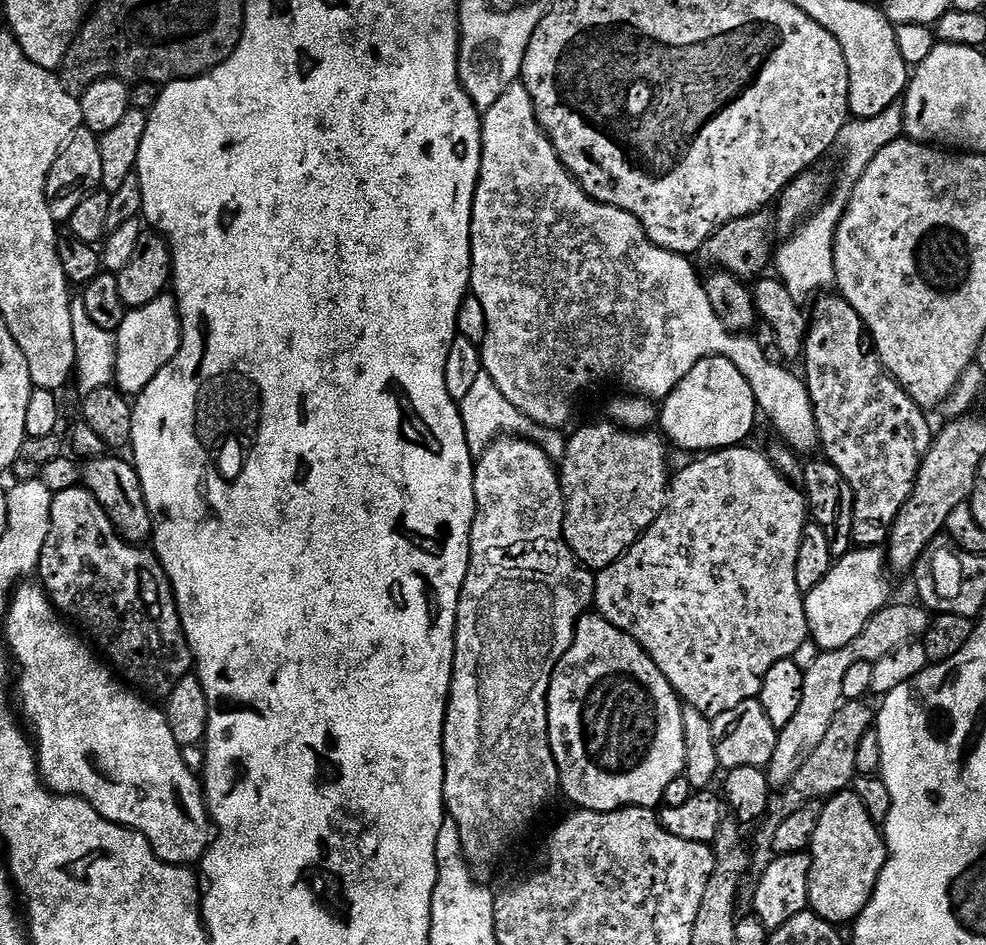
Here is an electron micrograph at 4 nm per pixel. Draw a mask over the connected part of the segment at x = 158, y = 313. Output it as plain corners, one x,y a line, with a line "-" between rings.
165,294
154,298
141,308
125,311
122,326
116,331
117,338
117,364
115,387
119,388
125,396
135,398
140,395
150,382
178,354
180,349
180,311
176,305
176,297

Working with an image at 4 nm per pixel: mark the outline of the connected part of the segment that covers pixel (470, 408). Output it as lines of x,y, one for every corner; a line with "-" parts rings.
482,370
478,374
473,388
466,393
466,398
462,398
458,403
460,417
466,430
466,442
470,446
473,457
479,458
495,440
507,434
512,438
523,438
539,444
540,449
553,462
564,459
564,451
568,445
565,433
555,428
546,428
542,424
535,424
530,418
526,418
526,414
522,414
522,410
518,410
518,406
514,406
514,402
506,399
506,394
502,394
498,386
494,386
488,372

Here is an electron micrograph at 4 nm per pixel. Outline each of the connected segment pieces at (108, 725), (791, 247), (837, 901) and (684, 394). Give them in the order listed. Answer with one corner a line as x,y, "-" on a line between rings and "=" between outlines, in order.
32,582
21,583
12,593
8,617
3,620
2,628
8,639
6,648
14,661
15,671
16,668
20,671
20,677
14,680
14,692
20,695
18,708
23,723
34,733
41,781
52,792
85,800
98,810
98,814
102,814
102,818
141,832
158,858
171,864
195,865
204,859
204,853
208,851
214,825
208,815
201,777
186,770
181,746
174,742
170,722
159,707
147,704
152,702
121,683
103,659
96,660
95,654
71,632
73,629
52,607
48,593
39,583
28,583
=
900,102
891,104
886,110
882,110
882,114
878,114
874,118
865,120
852,118
842,126
838,141
838,148
844,151
844,161
840,164
840,181
837,184
835,181
824,205
799,225
796,231
785,239
788,241
781,248
779,245
774,252
775,275
786,286
786,290
790,290
794,299
801,302
807,301
807,296
815,297
835,285
834,242
836,241
836,231
842,214
848,208
854,186
858,182
858,178
862,178
862,174
866,174
866,166
870,166
870,162
874,162
876,155
886,146
890,146
890,142
901,139
903,136
904,106
=
845,790
828,797
820,809
818,826
812,835
810,855
809,909
832,926
855,921
872,901
872,892
888,860
884,833
870,818
870,814
866,814
866,806
862,806
855,791
=
708,356
705,360
699,360
694,370
690,370
690,374
678,382
675,390
664,397
658,412
658,424
663,435
675,447
707,454
721,448
743,445
756,424
756,416
758,420
750,382
746,382
738,366
724,356

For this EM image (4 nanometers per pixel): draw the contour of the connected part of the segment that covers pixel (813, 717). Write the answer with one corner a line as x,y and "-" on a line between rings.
916,602
896,603
885,604
884,609
868,621
868,625
862,630
862,634
858,634
858,638
838,646
838,650
820,652
817,660
804,668
802,703
798,706
794,718
790,718
790,722
786,722
786,726
779,729
774,746
774,758
766,769
768,781
772,783
773,789
783,790
788,787
794,774
802,770
802,762
806,762
806,758
814,754
818,742
822,742
822,737
826,735
826,730
830,730
830,722
834,722
834,714
842,703
842,678
846,678
846,670
850,670
854,662
875,662
890,655
901,645
907,645
909,641
919,641
923,637
930,623
929,609

